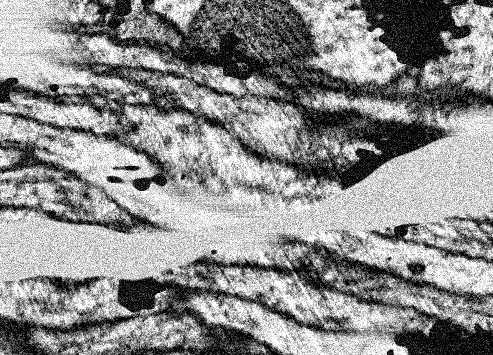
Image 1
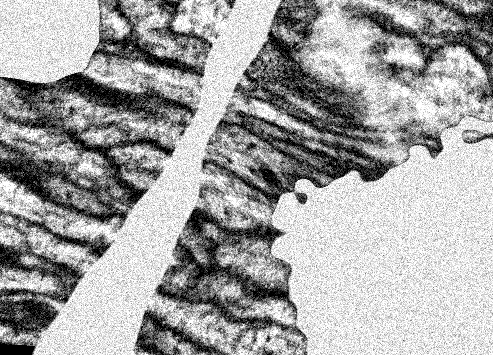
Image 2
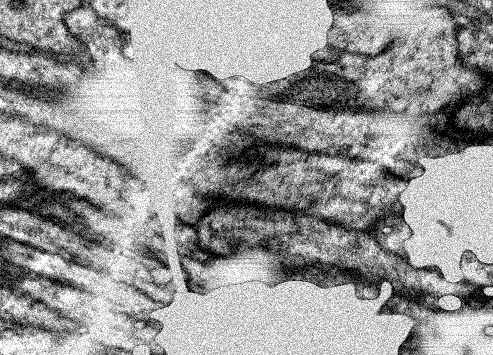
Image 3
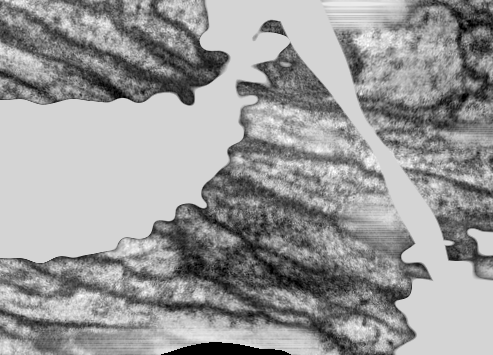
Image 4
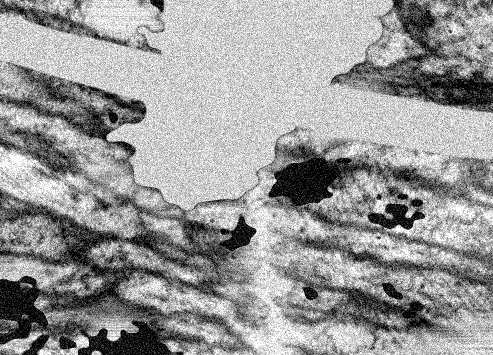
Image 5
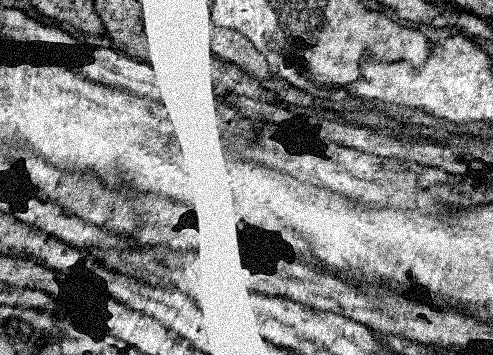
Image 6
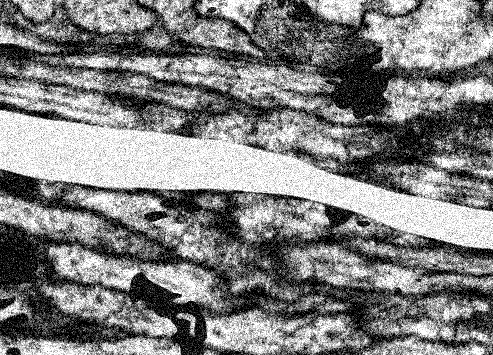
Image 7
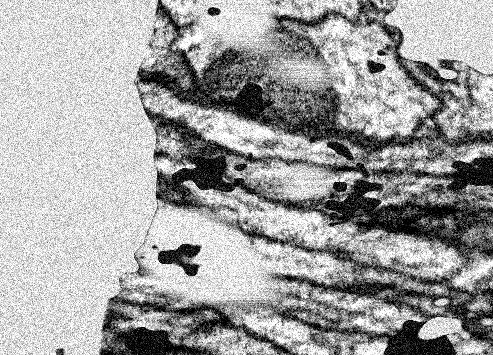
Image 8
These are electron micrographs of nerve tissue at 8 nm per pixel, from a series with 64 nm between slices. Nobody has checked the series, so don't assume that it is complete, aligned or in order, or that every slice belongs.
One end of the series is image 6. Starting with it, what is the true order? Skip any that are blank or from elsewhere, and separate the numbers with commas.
6, 2, 7, 3, 4, 5, 1, 8

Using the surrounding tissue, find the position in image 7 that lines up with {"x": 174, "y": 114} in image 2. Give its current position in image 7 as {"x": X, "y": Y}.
{"x": 227, "y": 102}

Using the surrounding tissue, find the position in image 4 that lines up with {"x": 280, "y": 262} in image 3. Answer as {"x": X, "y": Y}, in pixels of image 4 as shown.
{"x": 248, "y": 230}

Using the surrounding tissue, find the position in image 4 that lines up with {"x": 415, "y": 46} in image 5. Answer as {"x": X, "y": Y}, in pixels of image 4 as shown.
{"x": 459, "y": 80}

